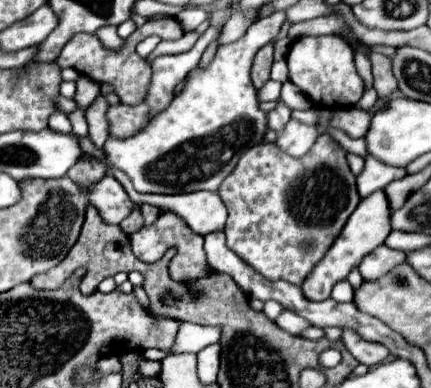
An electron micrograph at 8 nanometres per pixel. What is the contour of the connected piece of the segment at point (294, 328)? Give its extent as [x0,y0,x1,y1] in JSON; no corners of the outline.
[276,309,310,335]

